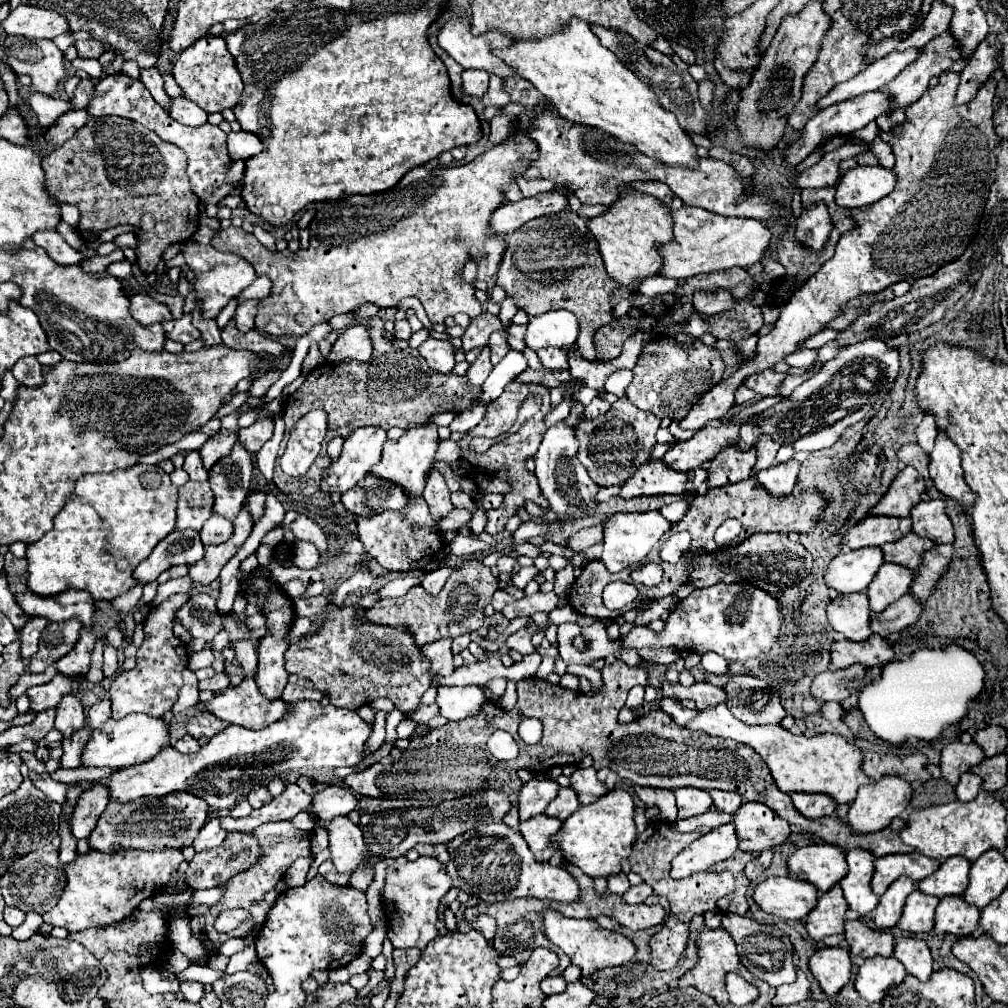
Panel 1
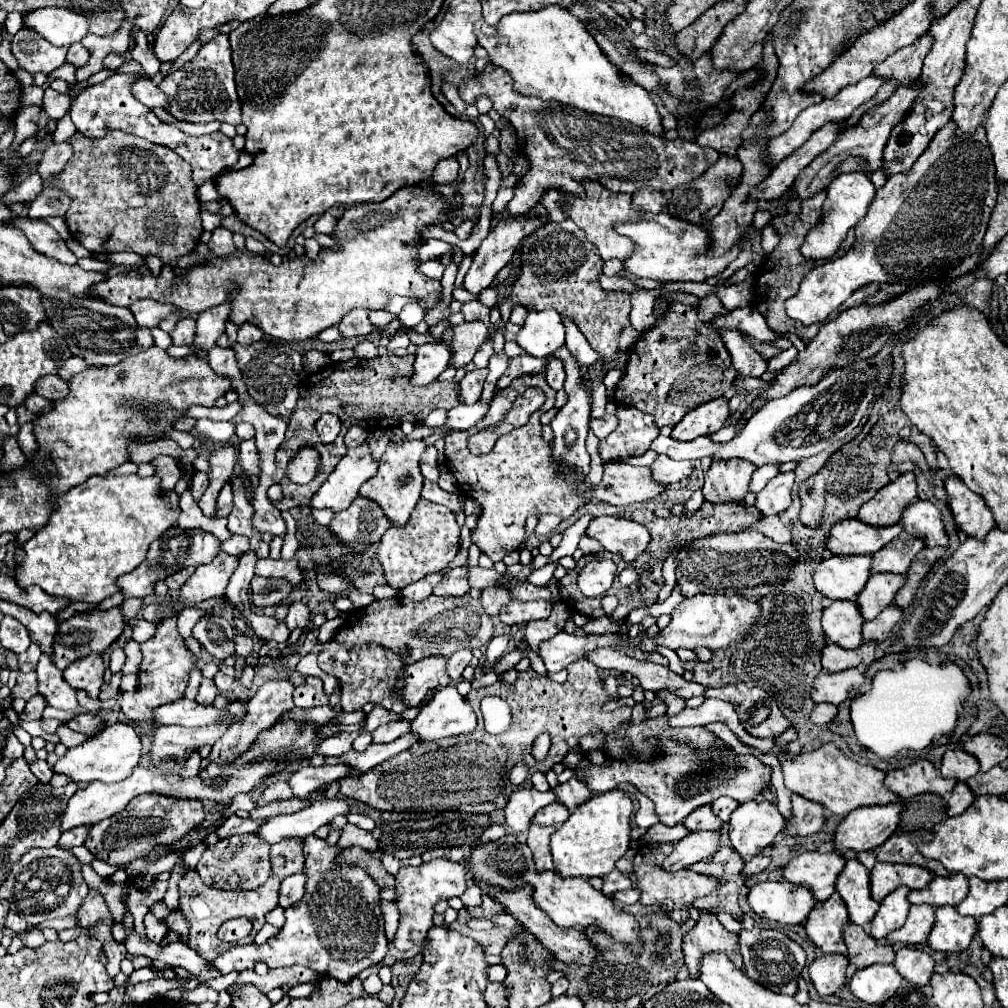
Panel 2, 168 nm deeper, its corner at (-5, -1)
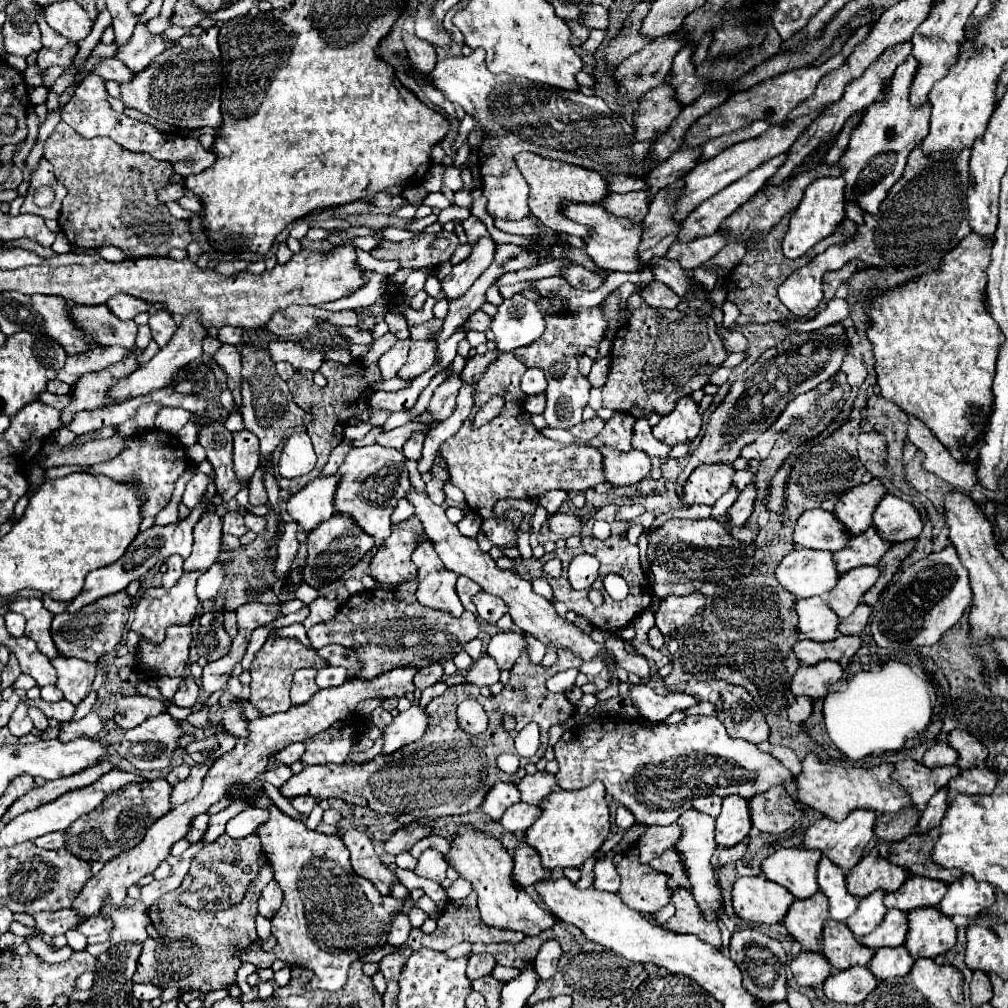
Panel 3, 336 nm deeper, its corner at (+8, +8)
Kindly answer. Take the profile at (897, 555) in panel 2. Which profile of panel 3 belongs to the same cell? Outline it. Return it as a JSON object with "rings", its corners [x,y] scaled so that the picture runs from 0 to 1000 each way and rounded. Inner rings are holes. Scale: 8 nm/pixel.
{"rings":[[[860,524],[858,528],[854,528],[852,532],[844,532],[840,542],[832,548],[828,548],[828,562],[832,563],[832,569],[850,563],[850,562],[858,562],[858,560],[872,560],[874,552],[884,544],[882,538],[874,536],[872,530],[868,528],[868,524]]]}

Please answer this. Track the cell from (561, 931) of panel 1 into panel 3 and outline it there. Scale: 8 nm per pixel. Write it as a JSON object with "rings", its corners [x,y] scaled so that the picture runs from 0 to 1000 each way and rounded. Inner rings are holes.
{"rings":[[[457,819],[447,833],[447,841],[441,847],[441,853],[455,865],[457,871],[467,875],[469,883],[475,889],[477,911],[483,919],[515,923],[521,929],[533,929],[551,917],[551,911],[541,903],[537,903],[523,885],[511,881],[507,873],[509,851],[499,841],[499,837],[493,831],[485,829],[483,825],[471,819]]]}

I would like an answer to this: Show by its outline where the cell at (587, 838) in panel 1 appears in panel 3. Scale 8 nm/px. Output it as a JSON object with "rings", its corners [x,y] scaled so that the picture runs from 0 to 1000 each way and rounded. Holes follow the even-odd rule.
{"rings":[[[590,774],[582,782],[576,784],[553,784],[539,792],[535,798],[537,810],[521,823],[521,835],[531,841],[537,849],[537,857],[543,863],[549,861],[574,861],[582,851],[586,851],[600,829],[604,827],[604,802],[600,796],[600,780]]]}

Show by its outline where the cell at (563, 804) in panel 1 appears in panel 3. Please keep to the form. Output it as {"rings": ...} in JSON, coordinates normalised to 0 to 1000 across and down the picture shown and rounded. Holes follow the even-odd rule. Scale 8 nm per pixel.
{"rings":[[[513,796],[507,802],[501,804],[501,808],[497,810],[497,819],[509,827],[517,827],[521,825],[521,821],[525,821],[529,817],[529,813],[533,813],[537,810],[537,802],[535,800],[527,800],[527,798],[519,798]]]}

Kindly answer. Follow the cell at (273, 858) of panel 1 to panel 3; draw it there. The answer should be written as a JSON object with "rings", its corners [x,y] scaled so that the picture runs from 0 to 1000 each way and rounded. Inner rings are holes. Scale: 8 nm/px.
{"rings":[[[259,849],[259,865],[249,875],[239,897],[233,897],[227,903],[219,903],[219,905],[203,905],[203,903],[193,905],[174,895],[174,889],[188,881],[188,867],[186,867],[178,881],[166,885],[148,901],[148,911],[156,927],[162,931],[162,937],[158,937],[150,929],[142,935],[142,944],[138,948],[132,974],[158,978],[162,982],[160,984],[162,994],[178,992],[184,984],[189,982],[207,984],[233,976],[233,964],[239,958],[237,944],[255,933],[255,925],[253,925],[255,891],[263,881],[263,877],[269,873],[271,873],[271,863],[265,851]]]}

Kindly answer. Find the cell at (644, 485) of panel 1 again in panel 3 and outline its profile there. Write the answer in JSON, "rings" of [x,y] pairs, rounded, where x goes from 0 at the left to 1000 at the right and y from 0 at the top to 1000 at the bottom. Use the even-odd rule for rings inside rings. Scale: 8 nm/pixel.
{"rings":[[[497,351],[487,359],[481,373],[471,383],[471,407],[487,395],[487,389],[499,389],[499,407],[477,425],[469,425],[467,419],[461,417],[459,427],[438,440],[438,450],[445,460],[445,476],[461,490],[465,504],[477,514],[487,514],[489,502],[499,494],[529,496],[543,486],[580,488],[600,478],[598,454],[592,444],[549,438],[533,429],[529,421],[515,419],[513,413],[523,395],[515,385],[521,367],[523,363],[509,351]],[[475,385],[483,385],[483,389],[475,389]]]}

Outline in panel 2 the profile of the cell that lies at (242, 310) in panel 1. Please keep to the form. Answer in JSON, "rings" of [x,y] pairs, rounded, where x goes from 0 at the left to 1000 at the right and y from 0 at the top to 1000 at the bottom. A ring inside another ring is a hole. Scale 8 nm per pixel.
{"rings":[[[240,322],[236,328],[236,338],[238,340],[252,340],[262,334],[262,328],[254,326],[254,322]]]}

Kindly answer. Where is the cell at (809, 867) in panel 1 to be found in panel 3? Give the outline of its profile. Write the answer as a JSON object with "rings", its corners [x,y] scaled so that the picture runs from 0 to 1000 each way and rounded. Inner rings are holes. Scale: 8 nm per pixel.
{"rings":[[[797,839],[775,841],[757,853],[755,863],[761,873],[775,877],[789,891],[797,893],[813,883],[809,869],[813,851],[813,843],[801,843]]]}

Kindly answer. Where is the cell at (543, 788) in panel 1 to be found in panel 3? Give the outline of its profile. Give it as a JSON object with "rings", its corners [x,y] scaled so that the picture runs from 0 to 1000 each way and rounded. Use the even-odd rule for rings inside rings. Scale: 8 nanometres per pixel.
{"rings":[[[491,776],[487,780],[487,784],[483,786],[479,798],[477,798],[477,804],[489,812],[489,813],[495,813],[499,810],[499,806],[509,800],[511,796],[515,796],[515,784],[511,782],[511,778],[505,778],[505,776]]]}

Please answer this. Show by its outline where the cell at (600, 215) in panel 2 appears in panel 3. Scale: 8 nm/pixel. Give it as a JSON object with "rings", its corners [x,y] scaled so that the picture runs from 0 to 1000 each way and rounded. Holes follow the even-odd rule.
{"rings":[[[515,151],[511,155],[511,163],[515,167],[515,171],[519,173],[521,181],[525,183],[525,206],[527,212],[533,214],[539,224],[543,224],[549,230],[563,230],[568,234],[578,236],[580,232],[584,232],[584,226],[580,226],[578,222],[570,222],[566,218],[563,218],[557,212],[557,200],[559,198],[566,198],[566,200],[582,200],[582,202],[594,202],[604,190],[600,185],[600,179],[596,177],[594,171],[582,169],[578,165],[568,165],[557,159],[547,159],[547,157],[539,157],[535,153],[529,151]]]}

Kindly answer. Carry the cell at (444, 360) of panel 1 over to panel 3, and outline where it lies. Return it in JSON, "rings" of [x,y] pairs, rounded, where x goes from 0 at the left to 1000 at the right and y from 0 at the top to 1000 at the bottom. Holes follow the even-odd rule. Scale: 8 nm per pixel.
{"rings":[[[396,337],[386,349],[382,349],[374,363],[378,367],[378,373],[384,377],[384,375],[392,375],[394,367],[404,359],[404,349],[406,349],[406,337]]]}

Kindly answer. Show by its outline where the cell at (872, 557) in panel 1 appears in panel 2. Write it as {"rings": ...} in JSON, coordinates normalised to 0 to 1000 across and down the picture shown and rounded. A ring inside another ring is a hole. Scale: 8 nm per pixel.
{"rings":[[[827,551],[810,563],[808,580],[821,594],[849,594],[865,570],[863,561],[865,551]]]}

